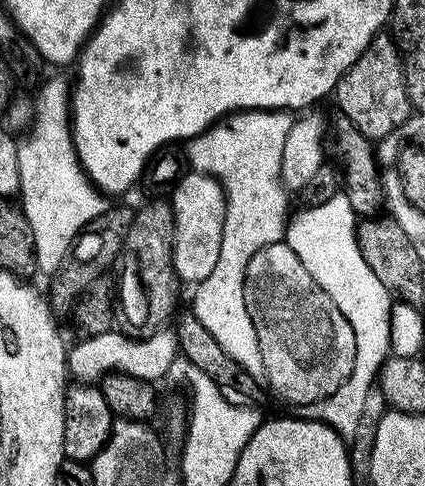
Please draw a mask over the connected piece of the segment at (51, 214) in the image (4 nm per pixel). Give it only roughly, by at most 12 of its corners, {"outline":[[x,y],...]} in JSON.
{"outline":[[68,80],[18,145],[38,271],[56,275],[107,209],[74,150]]}

